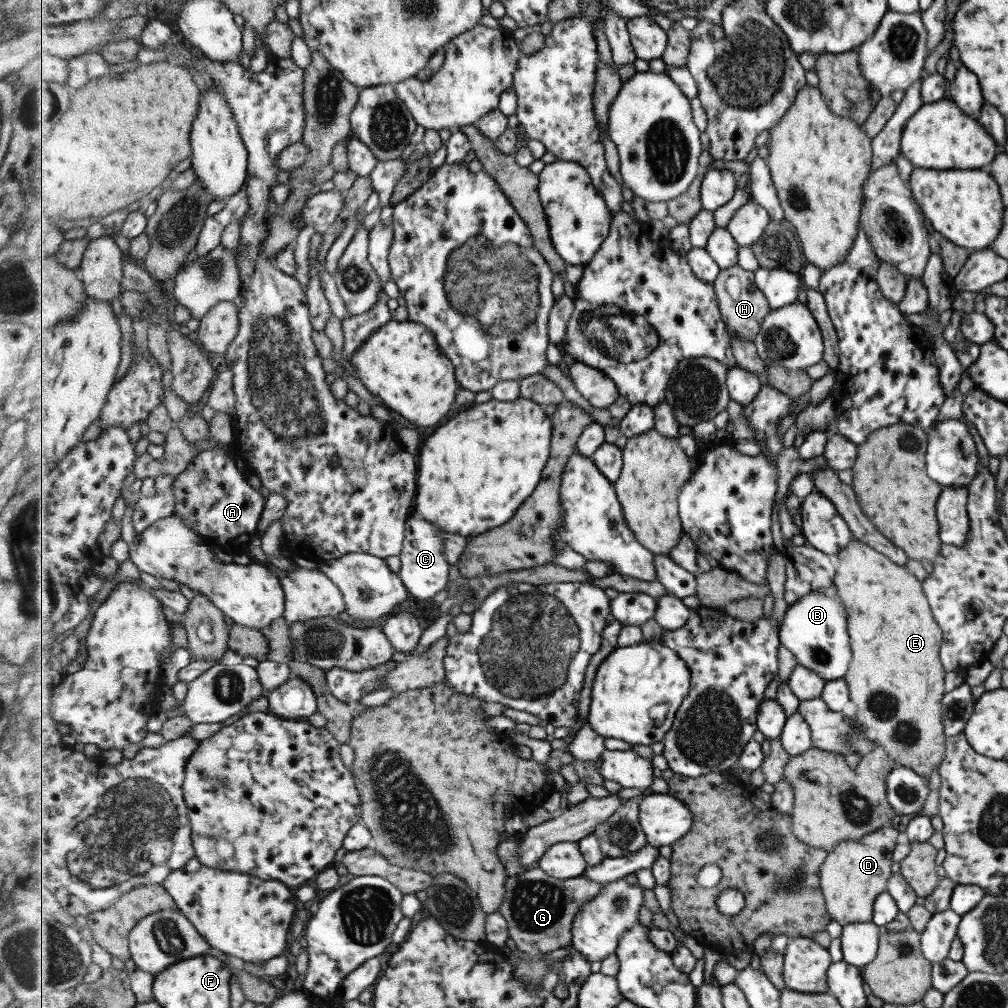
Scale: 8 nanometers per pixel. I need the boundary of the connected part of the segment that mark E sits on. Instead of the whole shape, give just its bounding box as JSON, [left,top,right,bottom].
[832,539,944,780]

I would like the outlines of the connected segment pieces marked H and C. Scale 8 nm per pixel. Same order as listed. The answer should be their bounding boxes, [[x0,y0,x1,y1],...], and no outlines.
[[713,264,771,340],[400,513,449,600]]

